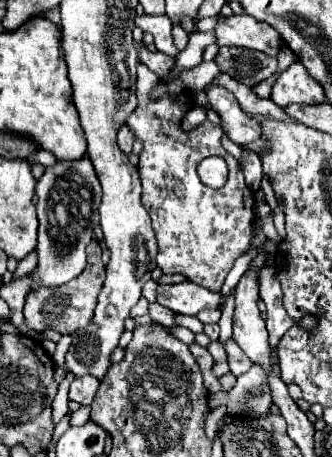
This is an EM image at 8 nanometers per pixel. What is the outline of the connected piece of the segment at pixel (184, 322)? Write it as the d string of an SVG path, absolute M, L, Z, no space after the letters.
M183 314L177 316L177 324L193 330L195 334L197 334L197 332L203 332L203 328L205 328L205 324L201 324L199 318L195 318L195 316L183 316Z

